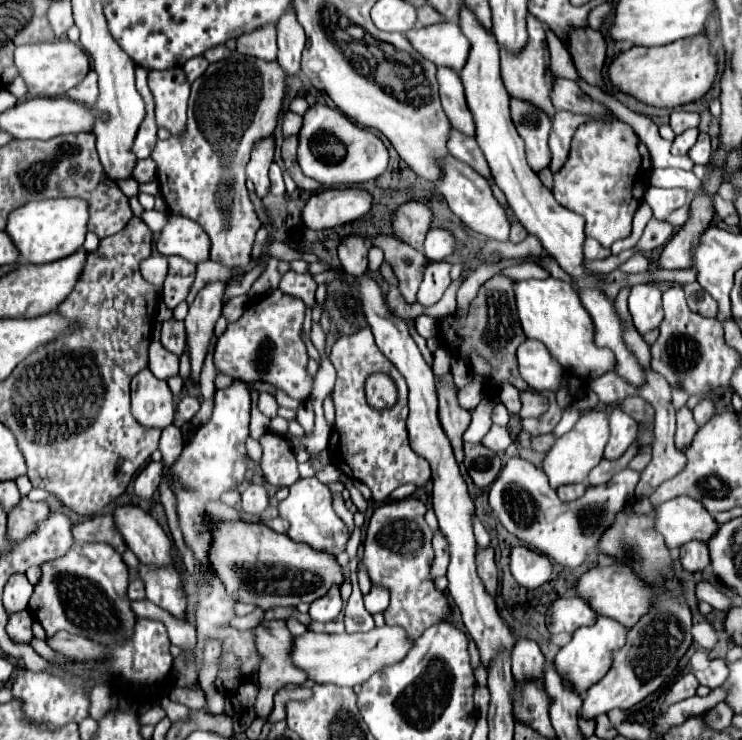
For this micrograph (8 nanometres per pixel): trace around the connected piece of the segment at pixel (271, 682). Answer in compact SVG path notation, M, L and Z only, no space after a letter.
M263 620L257 626L257 650L263 656L259 670L259 693L253 708L257 716L268 718L274 708L274 695L285 684L303 684L307 674L293 664L293 640L295 636L289 632L285 620Z

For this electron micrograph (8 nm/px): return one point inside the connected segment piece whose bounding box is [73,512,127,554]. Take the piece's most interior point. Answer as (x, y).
(99, 528)

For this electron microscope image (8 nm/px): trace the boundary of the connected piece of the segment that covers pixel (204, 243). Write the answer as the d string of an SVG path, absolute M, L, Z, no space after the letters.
M165 210L167 224L159 232L155 246L163 256L183 256L189 262L203 262L209 258L209 238L197 222L169 214Z

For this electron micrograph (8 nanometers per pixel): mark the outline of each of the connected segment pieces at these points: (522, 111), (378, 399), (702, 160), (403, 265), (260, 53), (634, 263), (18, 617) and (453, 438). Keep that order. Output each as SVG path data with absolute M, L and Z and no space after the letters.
M511 98L511 118L519 136L525 142L525 154L529 166L535 172L549 166L551 154L547 138L551 130L551 118L541 108L535 108L533 104L519 98Z
M375 374L367 380L367 402L375 408L391 408L395 404L397 390L389 376Z
M705 132L699 134L697 138L697 144L689 150L689 158L695 162L695 164L707 164L709 162L709 156L711 156L711 140Z
M373 236L371 244L379 246L385 252L385 260L391 264L399 280L399 292L405 298L405 302L417 302L415 294L423 280L423 268L425 268L423 252L417 252L415 248L403 244L393 236Z
M267 24L253 34L243 34L237 38L237 52L245 56L255 56L265 62L277 60L277 36L275 26Z
M637 254L637 256L633 256L631 260L627 260L627 262L623 262L621 266L619 266L619 270L621 272L645 272L647 270L647 258L643 256L643 254Z
M23 610L17 614L9 614L9 622L7 622L7 634L11 636L11 640L15 642L29 642L33 638L31 634L31 624L33 624L33 616Z
M445 374L439 382L437 382L437 396L439 396L439 422L453 446L455 458L461 464L463 462L463 432L467 430L469 422L471 422L471 414L461 408L459 400L457 400L457 386L453 382L453 374Z

